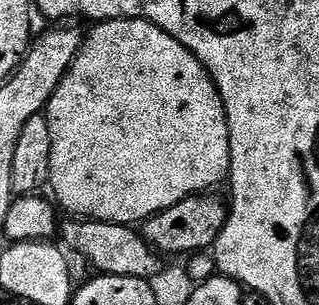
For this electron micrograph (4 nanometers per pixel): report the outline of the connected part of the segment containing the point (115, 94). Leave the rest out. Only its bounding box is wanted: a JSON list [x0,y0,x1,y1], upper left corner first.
[44,21,230,226]

